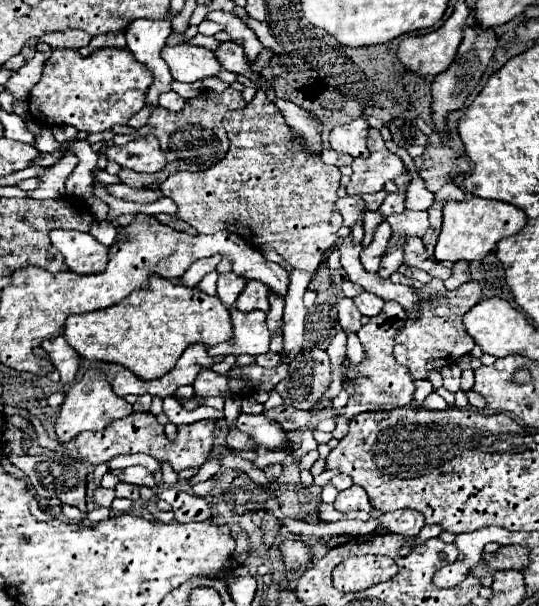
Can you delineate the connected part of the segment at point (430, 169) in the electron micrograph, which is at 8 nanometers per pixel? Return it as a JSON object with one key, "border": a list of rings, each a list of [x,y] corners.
{"border":[[[431,142],[425,152],[415,158],[415,168],[425,180],[427,190],[435,194],[443,184],[449,182],[449,174],[469,172],[469,162],[453,152],[449,146],[441,142]]]}

